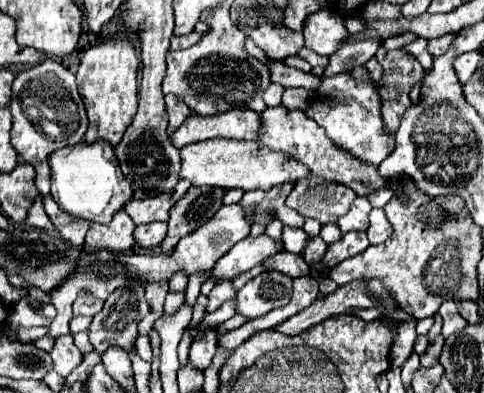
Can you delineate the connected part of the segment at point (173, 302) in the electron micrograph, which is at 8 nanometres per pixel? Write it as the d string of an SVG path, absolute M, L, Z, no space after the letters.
M169 292L167 300L165 300L165 310L173 312L175 308L179 308L185 302L185 292Z

